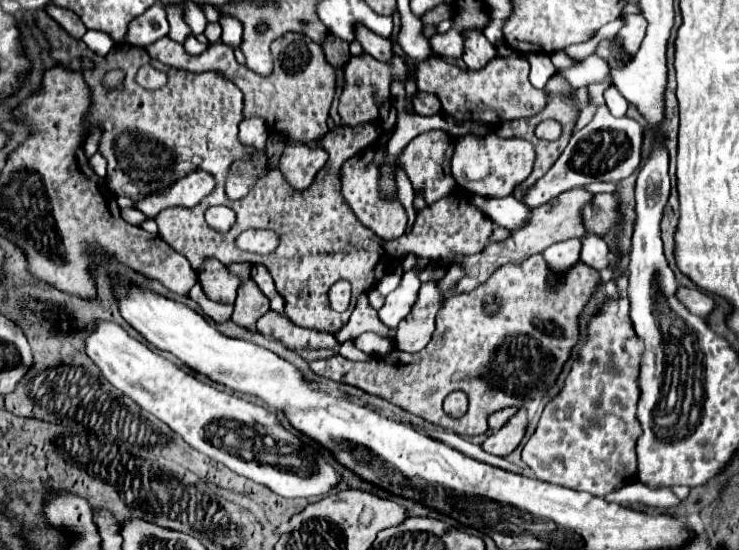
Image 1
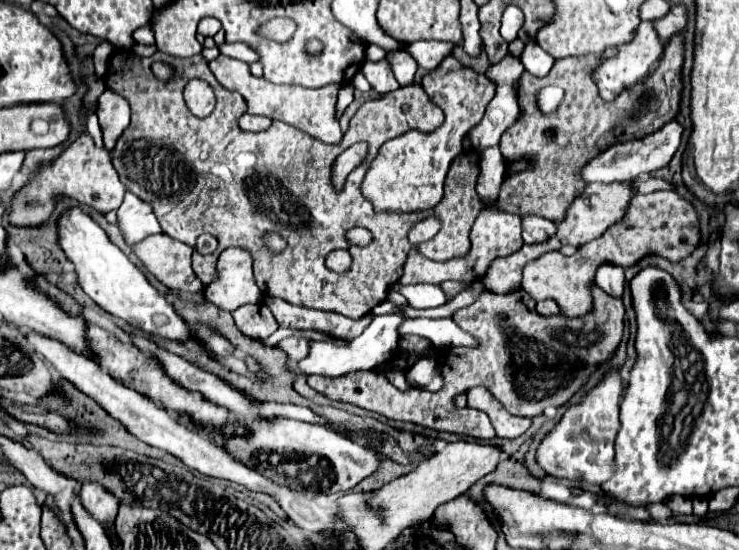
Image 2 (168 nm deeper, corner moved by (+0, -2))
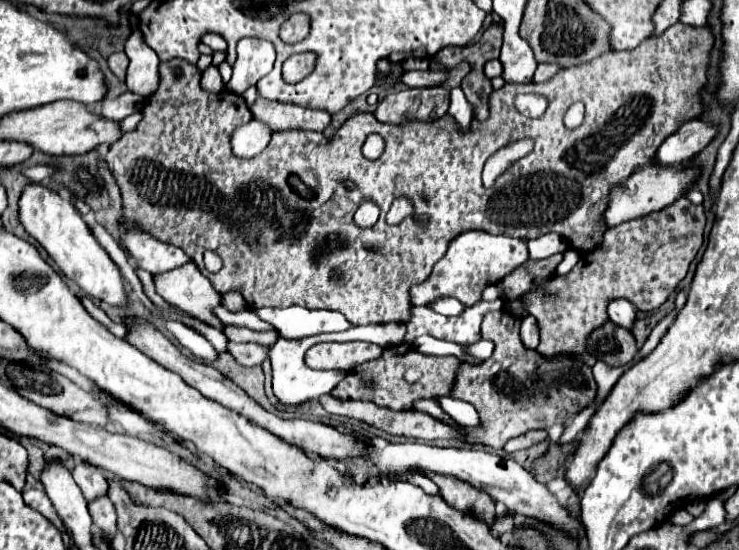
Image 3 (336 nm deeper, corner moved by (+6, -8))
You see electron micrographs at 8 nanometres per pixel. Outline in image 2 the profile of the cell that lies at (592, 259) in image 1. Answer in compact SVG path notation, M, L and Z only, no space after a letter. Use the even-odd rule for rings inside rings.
M601 263L599 271L595 273L595 283L607 291L609 295L621 297L623 293L623 285L625 285L625 277L623 277L623 269L615 267L613 263Z

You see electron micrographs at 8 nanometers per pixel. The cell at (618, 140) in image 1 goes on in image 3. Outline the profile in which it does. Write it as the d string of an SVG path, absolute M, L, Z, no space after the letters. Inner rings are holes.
M693 119L679 127L677 133L667 137L659 147L657 159L661 165L679 165L703 151L719 133L719 127L701 119Z

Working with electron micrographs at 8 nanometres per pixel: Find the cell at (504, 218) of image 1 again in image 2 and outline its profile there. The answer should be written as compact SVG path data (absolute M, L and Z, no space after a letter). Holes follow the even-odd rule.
M523 215L521 221L523 221L523 241L525 243L541 243L555 233L555 223L539 215Z

